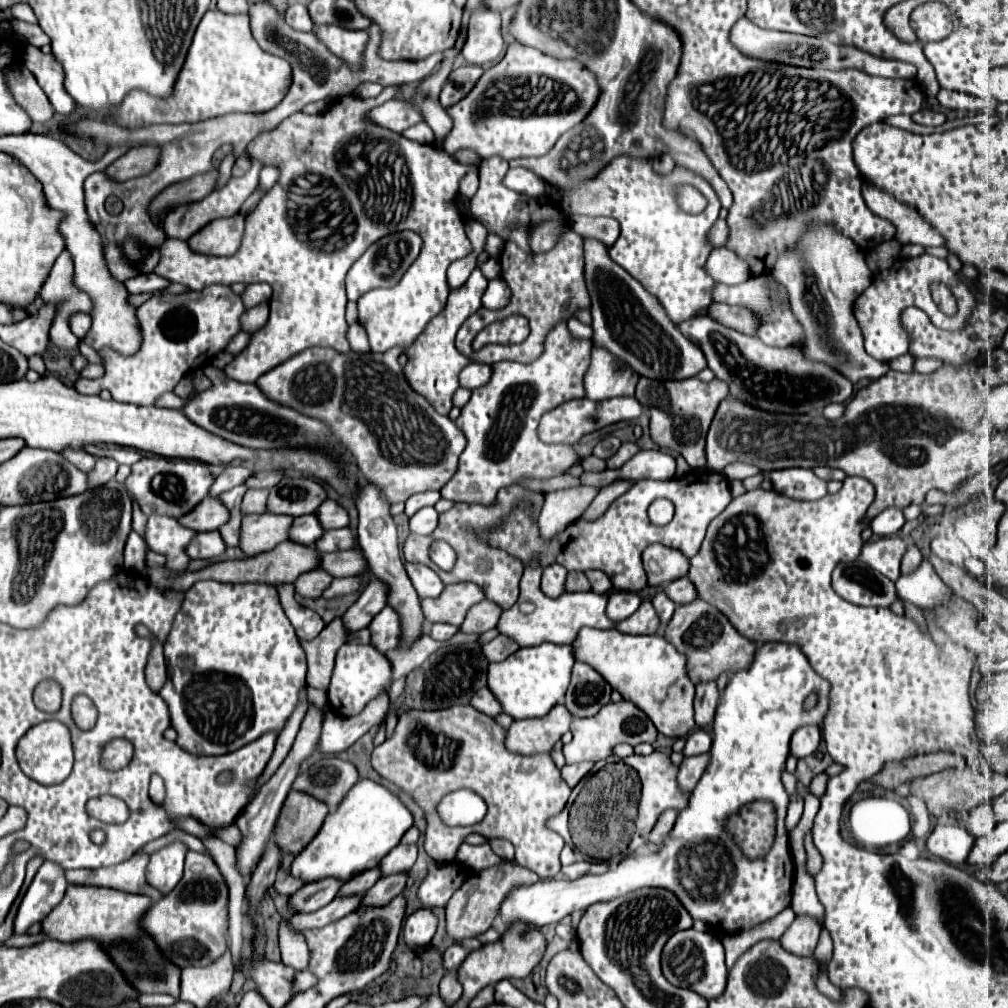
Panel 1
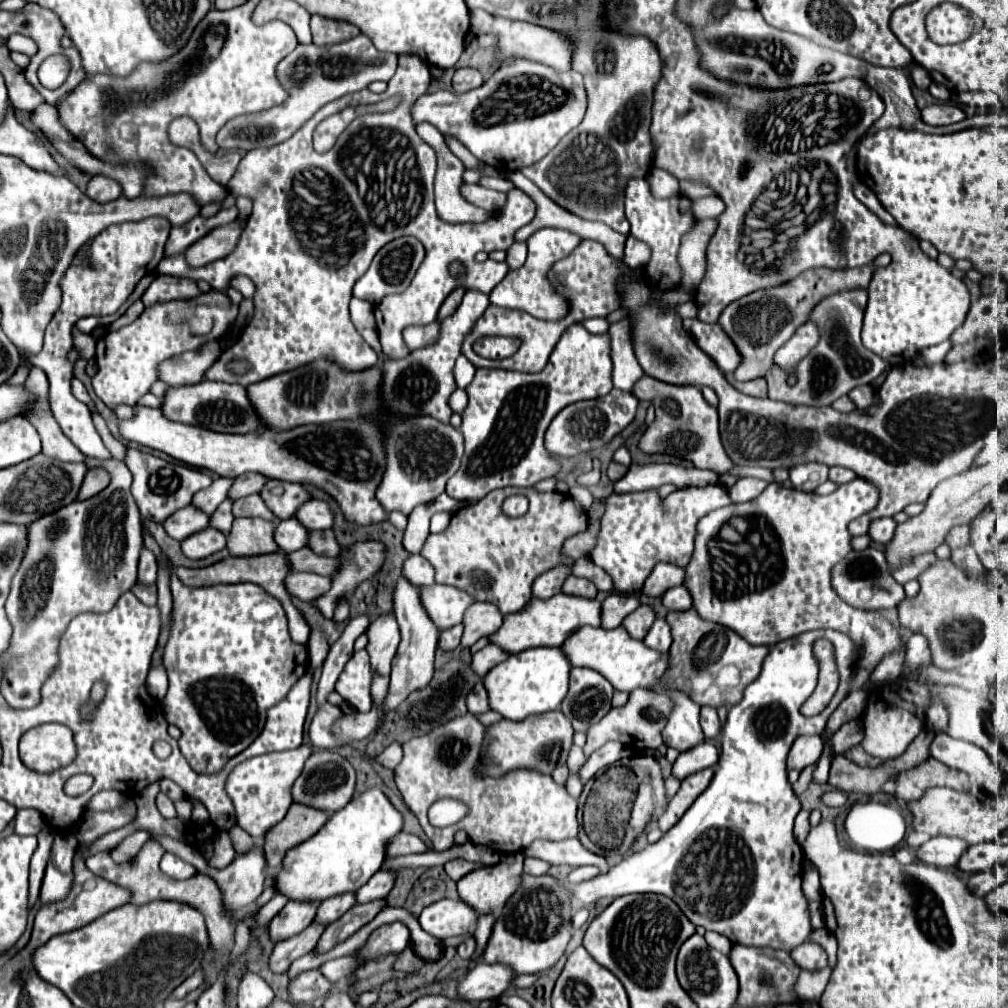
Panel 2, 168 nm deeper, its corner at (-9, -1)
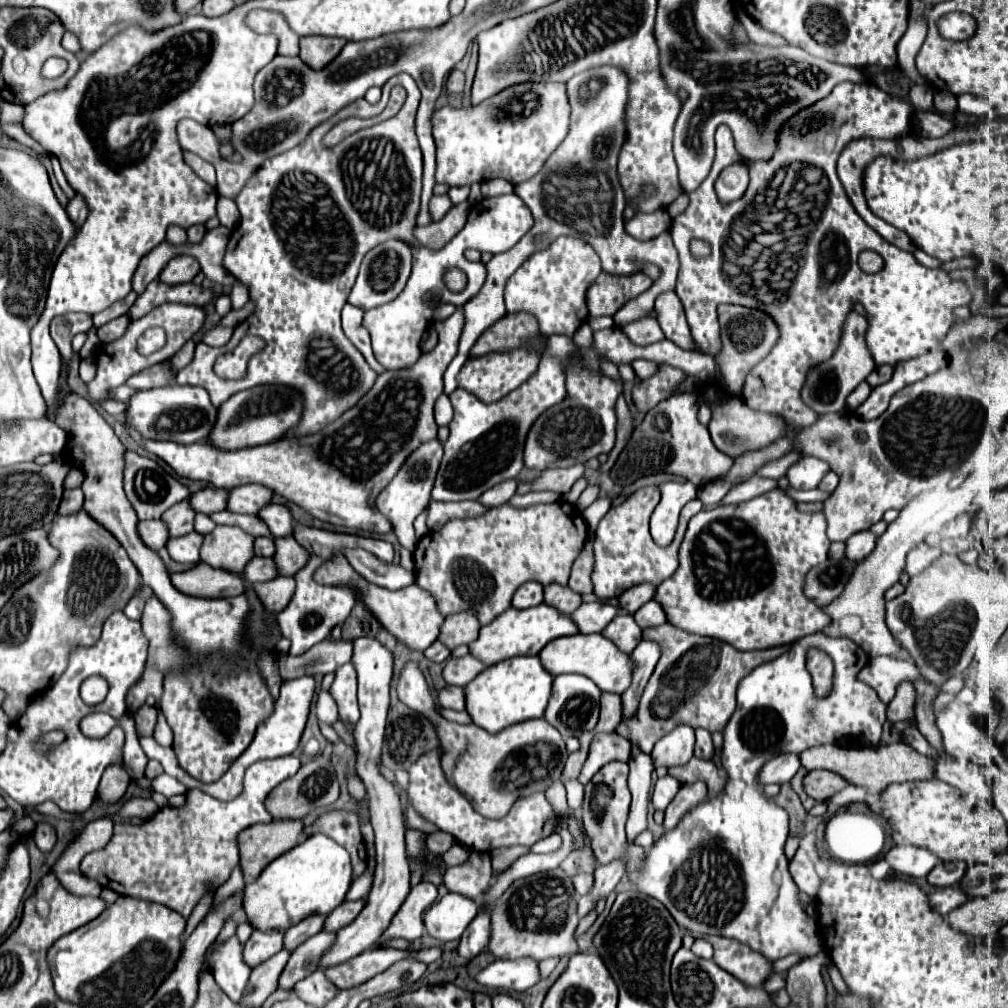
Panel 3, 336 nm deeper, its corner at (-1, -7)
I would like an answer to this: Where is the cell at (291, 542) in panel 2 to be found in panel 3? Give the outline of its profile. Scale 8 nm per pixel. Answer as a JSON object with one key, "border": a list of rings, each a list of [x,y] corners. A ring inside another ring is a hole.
{"border":[[[257,537],[257,539],[255,539],[255,555],[273,557],[273,553],[275,553],[275,543],[273,543],[273,539],[269,539],[269,537]]]}

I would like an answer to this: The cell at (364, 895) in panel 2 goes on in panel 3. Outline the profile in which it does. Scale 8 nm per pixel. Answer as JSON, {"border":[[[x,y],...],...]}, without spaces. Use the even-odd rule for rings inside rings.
{"border":[[[359,899],[359,901],[349,901],[349,903],[341,903],[337,909],[333,909],[327,917],[325,917],[325,923],[323,923],[323,929],[321,931],[327,931],[327,933],[335,933],[339,929],[343,929],[345,925],[349,925],[357,915],[359,911],[363,909],[365,901]]]}

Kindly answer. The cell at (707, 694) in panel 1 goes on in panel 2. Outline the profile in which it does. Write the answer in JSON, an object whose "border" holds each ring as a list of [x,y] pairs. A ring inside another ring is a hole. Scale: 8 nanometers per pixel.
{"border":[[[701,707],[701,727],[705,733],[705,739],[715,739],[721,731],[721,721],[715,707]]]}

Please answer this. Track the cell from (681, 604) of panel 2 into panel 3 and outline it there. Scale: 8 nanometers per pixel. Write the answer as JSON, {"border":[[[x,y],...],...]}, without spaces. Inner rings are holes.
{"border":[[[649,601],[645,603],[635,615],[633,615],[635,623],[641,627],[641,629],[649,629],[649,627],[657,627],[657,625],[663,625],[667,623],[667,617],[661,609],[661,605],[657,601]]]}

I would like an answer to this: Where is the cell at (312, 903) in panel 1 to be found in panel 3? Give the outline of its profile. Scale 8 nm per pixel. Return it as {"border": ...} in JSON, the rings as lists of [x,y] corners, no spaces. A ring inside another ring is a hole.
{"border":[[[253,931],[249,941],[243,947],[243,961],[253,969],[259,963],[267,961],[271,955],[279,953],[283,947],[283,931]]]}

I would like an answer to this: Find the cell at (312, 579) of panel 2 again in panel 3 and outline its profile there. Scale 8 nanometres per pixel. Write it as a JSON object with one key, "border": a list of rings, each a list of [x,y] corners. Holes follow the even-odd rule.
{"border":[[[275,577],[265,583],[255,583],[253,589],[255,589],[257,597],[261,599],[265,611],[281,613],[287,607],[287,603],[295,591],[295,579],[293,577]]]}

